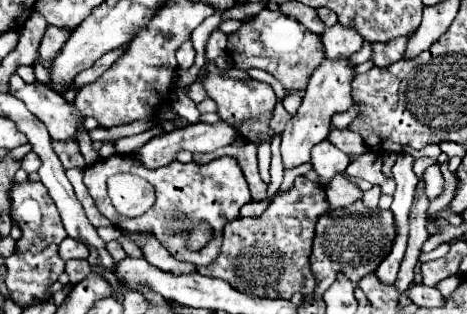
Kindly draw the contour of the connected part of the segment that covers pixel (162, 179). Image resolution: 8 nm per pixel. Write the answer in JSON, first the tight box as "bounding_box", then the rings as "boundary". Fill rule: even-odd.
{"bounding_box":[83,155,251,265],"boundary":[[[111,155],[107,159],[99,159],[97,163],[93,165],[87,165],[85,167],[85,177],[83,177],[83,183],[87,185],[89,189],[89,195],[93,197],[97,209],[101,211],[101,215],[105,215],[113,227],[121,229],[121,231],[127,231],[127,233],[151,233],[155,235],[155,239],[179,261],[185,261],[185,263],[193,263],[193,265],[209,265],[213,263],[213,259],[221,253],[221,235],[223,235],[223,227],[225,223],[233,221],[239,217],[239,209],[251,201],[251,195],[249,195],[249,187],[245,183],[245,177],[241,173],[241,167],[237,165],[237,161],[233,157],[219,157],[219,159],[213,159],[211,163],[205,163],[205,165],[197,165],[197,163],[179,163],[179,161],[173,161],[165,167],[157,167],[157,169],[147,169],[147,167],[141,167],[141,163],[133,163],[133,159],[129,159],[129,155]],[[115,173],[133,173],[133,175],[139,175],[143,179],[147,179],[153,187],[155,187],[155,195],[157,195],[157,201],[155,205],[139,215],[139,217],[125,217],[125,215],[119,215],[115,211],[115,207],[111,205],[109,201],[109,195],[107,195],[107,179]],[[177,213],[185,213],[189,217],[189,223],[179,223],[177,219]],[[201,221],[207,221],[213,231],[215,231],[215,237],[213,237],[213,243],[209,243],[203,251],[197,251],[197,253],[189,253],[183,249],[183,243],[179,243],[179,237],[175,237],[171,233],[171,229],[179,229],[179,225],[183,227],[193,227]]]}

